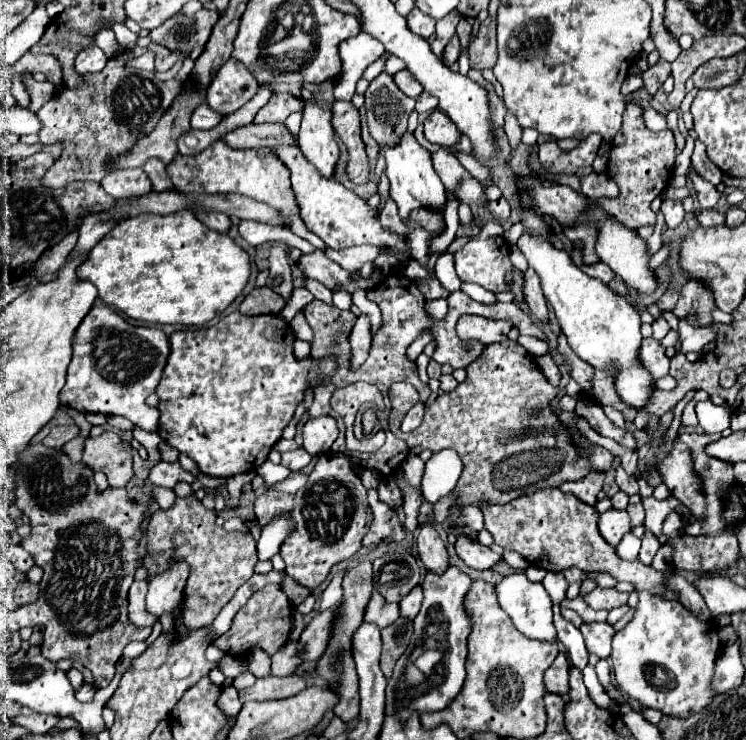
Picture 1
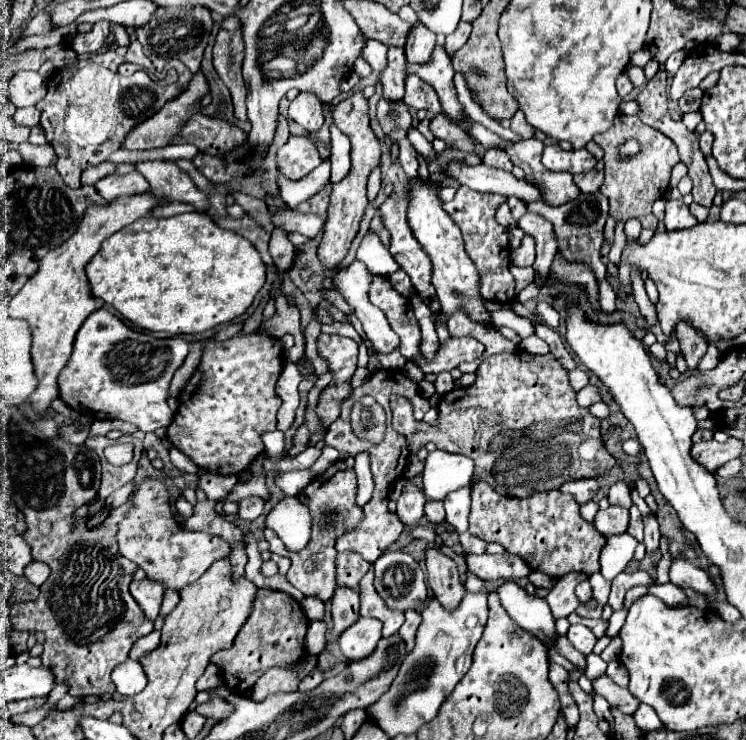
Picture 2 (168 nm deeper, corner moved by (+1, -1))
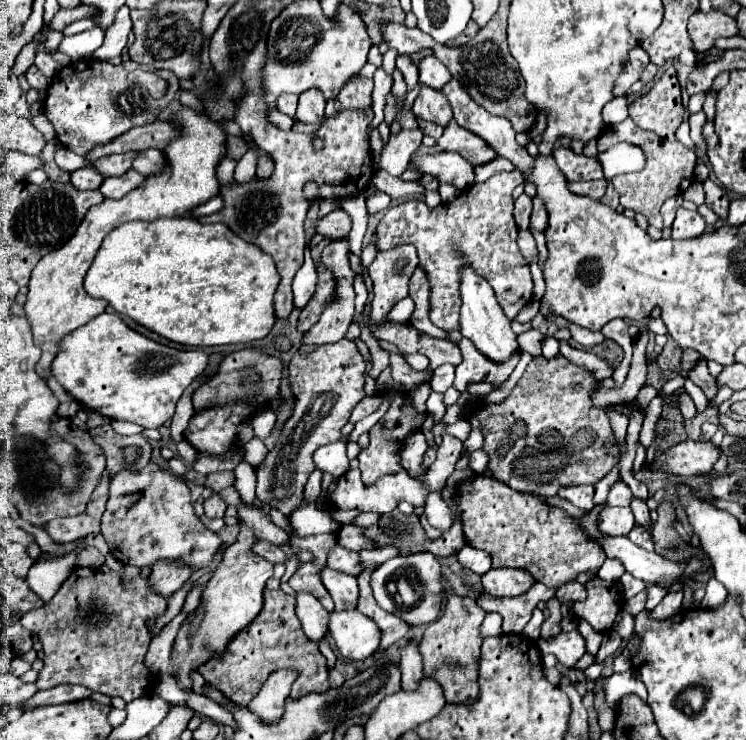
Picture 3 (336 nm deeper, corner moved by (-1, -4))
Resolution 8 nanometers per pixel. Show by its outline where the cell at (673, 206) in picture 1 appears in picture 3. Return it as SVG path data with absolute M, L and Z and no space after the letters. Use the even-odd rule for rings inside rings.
M678 208L676 220L672 226L672 238L684 240L684 238L696 238L706 230L706 222L698 212L690 212L684 208Z

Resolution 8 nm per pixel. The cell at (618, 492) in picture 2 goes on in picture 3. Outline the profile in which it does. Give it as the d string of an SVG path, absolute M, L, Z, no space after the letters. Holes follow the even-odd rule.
M616 482L616 484L610 486L606 504L608 506L628 506L630 504L630 498L632 498L630 488L626 484L622 484L622 482Z

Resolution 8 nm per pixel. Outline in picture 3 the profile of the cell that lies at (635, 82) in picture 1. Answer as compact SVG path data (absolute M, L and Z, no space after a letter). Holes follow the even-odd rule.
M640 46L632 48L622 64L622 74L614 82L614 96L624 96L626 90L640 78L642 70L648 66L648 62L650 62L650 58L644 48L640 48Z

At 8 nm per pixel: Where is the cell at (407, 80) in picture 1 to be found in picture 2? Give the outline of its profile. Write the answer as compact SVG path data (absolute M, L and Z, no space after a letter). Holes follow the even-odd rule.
M408 75L406 81L404 81L404 85L406 85L404 103L406 103L408 107L426 109L426 111L430 111L432 115L438 115L438 113L442 111L436 91L434 91L428 83L424 83L420 77Z

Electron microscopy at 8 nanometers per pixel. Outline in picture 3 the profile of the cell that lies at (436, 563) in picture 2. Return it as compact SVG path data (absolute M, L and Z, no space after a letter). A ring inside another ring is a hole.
M450 592L446 596L448 604L444 614L424 630L418 650L422 654L426 678L432 678L442 686L446 702L472 704L478 698L478 664L480 646L484 640L484 636L480 634L480 624L486 612L476 606L472 598L460 598Z

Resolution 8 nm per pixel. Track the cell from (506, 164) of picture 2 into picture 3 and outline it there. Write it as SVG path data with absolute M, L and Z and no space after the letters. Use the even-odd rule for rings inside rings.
M502 172L486 180L484 184L474 184L462 190L456 200L428 210L420 200L410 200L390 208L376 228L376 246L378 250L390 250L394 246L412 244L418 250L420 266L426 270L432 296L430 296L430 320L446 330L458 330L458 280L460 266L470 266L478 276L484 276L486 282L496 292L498 304L510 320L532 300L532 276L528 262L524 260L516 244L516 222L514 222L514 202L512 190L524 184L522 172Z

